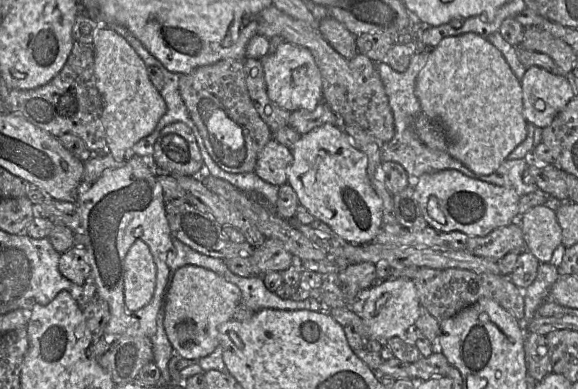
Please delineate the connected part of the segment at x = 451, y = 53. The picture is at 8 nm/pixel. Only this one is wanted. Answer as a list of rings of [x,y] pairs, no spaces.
[[[476,33],[443,38],[418,73],[415,94],[422,113],[443,130],[449,155],[476,174],[494,173],[527,137],[521,81],[502,53]]]

